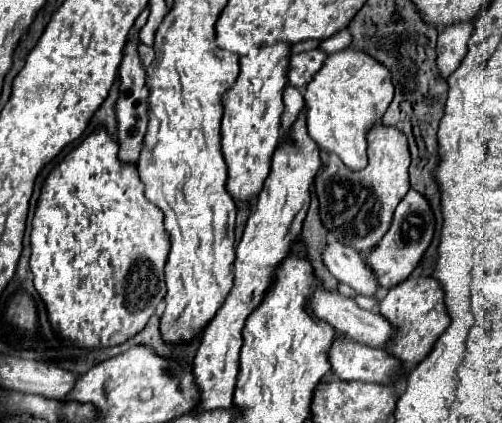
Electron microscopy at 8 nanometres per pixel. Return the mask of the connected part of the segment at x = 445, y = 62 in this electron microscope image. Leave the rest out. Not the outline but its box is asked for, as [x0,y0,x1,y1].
[437,20,475,76]

